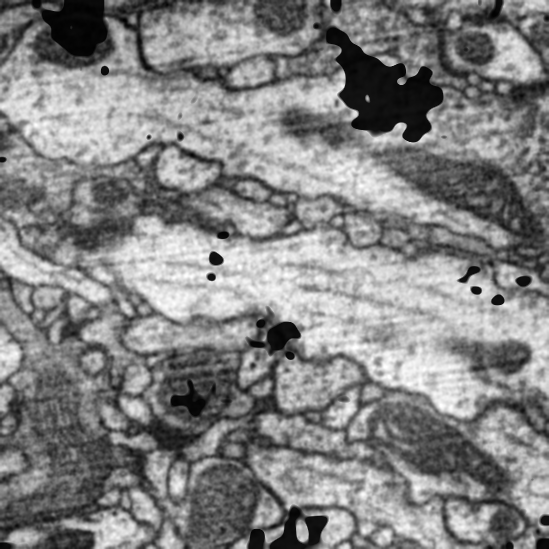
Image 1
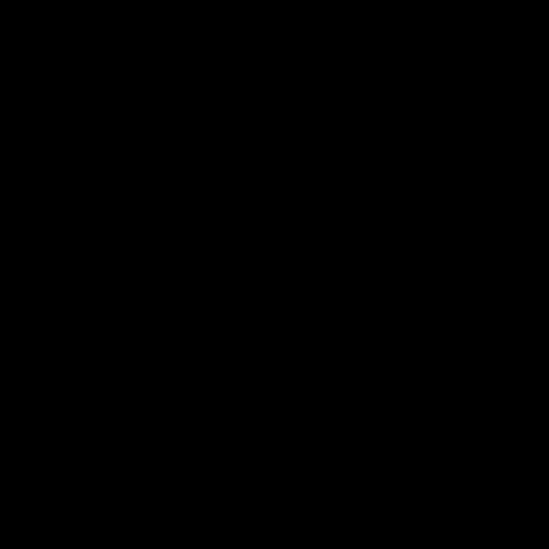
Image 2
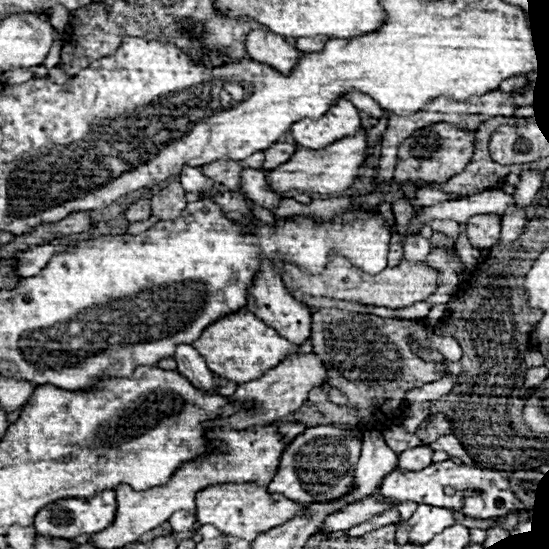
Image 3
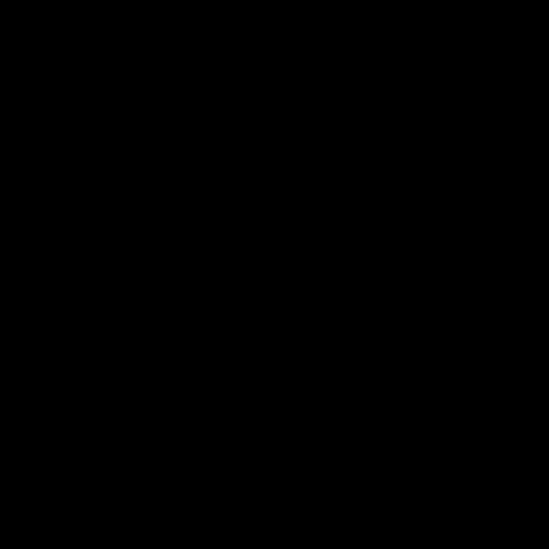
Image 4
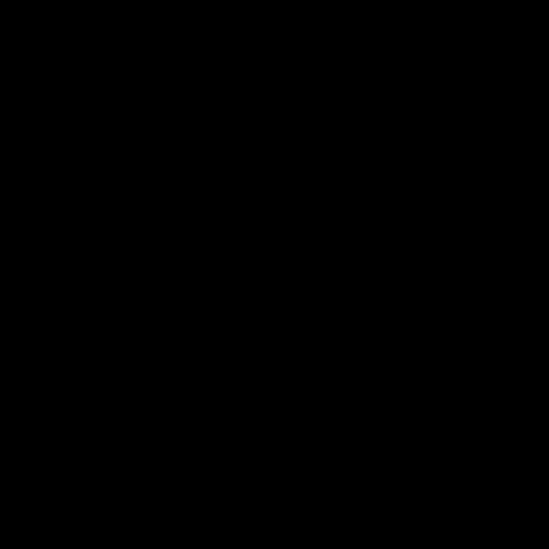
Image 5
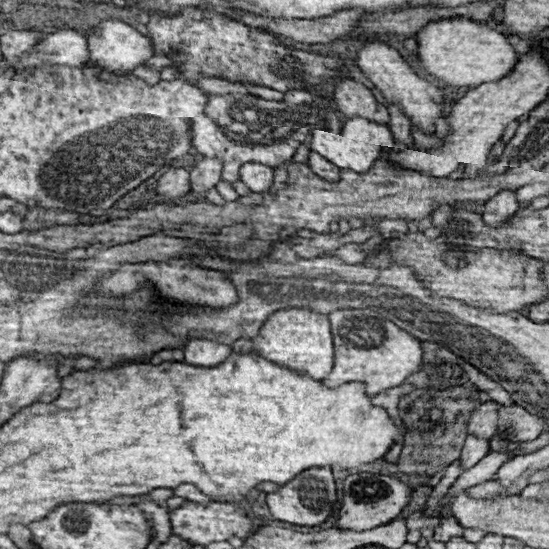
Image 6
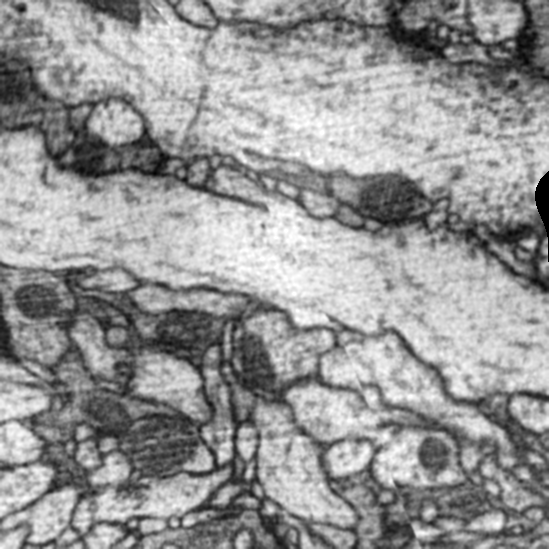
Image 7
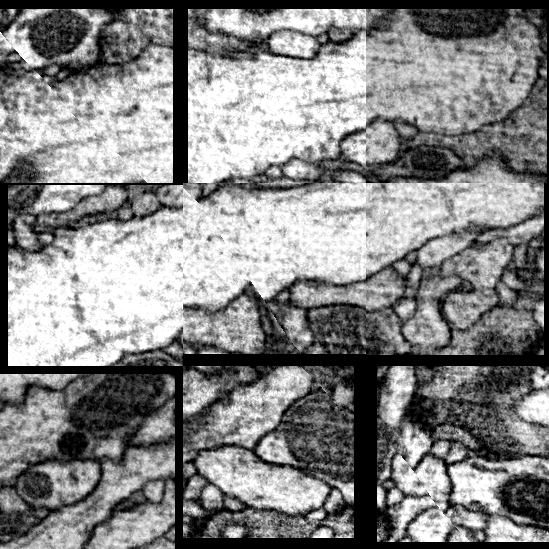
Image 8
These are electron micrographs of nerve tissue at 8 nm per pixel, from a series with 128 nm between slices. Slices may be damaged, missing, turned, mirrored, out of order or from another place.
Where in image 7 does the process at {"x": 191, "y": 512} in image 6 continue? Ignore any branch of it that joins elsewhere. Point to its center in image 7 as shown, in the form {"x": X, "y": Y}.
{"x": 163, "y": 497}

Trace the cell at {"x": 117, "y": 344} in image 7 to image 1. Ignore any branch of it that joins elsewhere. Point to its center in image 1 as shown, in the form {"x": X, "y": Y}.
{"x": 177, "y": 487}

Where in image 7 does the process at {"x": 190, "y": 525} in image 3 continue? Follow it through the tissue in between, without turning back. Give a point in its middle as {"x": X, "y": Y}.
{"x": 338, "y": 463}

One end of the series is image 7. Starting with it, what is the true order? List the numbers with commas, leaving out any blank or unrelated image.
7, 8, 1, 3, 6

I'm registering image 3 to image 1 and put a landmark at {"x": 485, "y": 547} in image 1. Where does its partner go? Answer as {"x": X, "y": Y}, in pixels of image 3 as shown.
{"x": 75, "y": 536}

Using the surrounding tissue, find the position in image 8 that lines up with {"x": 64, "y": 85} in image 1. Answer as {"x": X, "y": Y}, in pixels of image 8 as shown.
{"x": 481, "y": 51}

